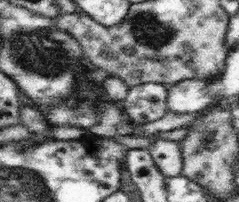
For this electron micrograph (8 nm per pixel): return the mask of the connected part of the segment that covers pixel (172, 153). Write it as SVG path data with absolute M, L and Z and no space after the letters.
M156 139L146 150L150 153L155 166L167 178L182 174L183 154L181 143Z

